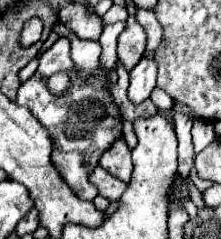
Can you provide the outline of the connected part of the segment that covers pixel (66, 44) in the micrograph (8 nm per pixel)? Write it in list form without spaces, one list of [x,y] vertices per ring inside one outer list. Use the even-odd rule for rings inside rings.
[[[66,37],[56,39],[56,43],[38,55],[38,73],[48,79],[54,73],[70,73],[74,63],[70,59],[70,41]]]

